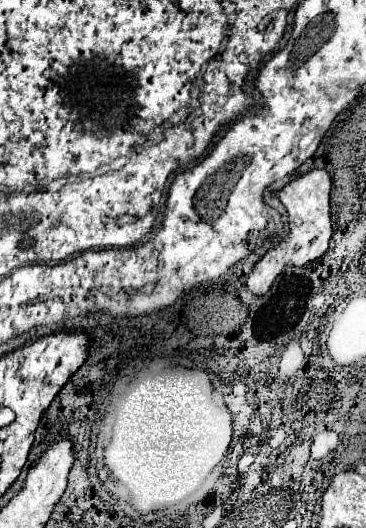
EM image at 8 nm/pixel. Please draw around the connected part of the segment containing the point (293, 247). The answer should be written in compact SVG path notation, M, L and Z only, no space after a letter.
M310 170L308 174L302 174L294 182L290 182L280 194L280 202L288 210L288 222L290 222L290 234L284 242L280 242L276 248L268 250L260 262L254 266L252 274L248 276L248 290L254 296L268 294L272 282L286 266L304 266L316 258L320 258L332 240L332 214L330 214L330 188L332 180L326 170Z

